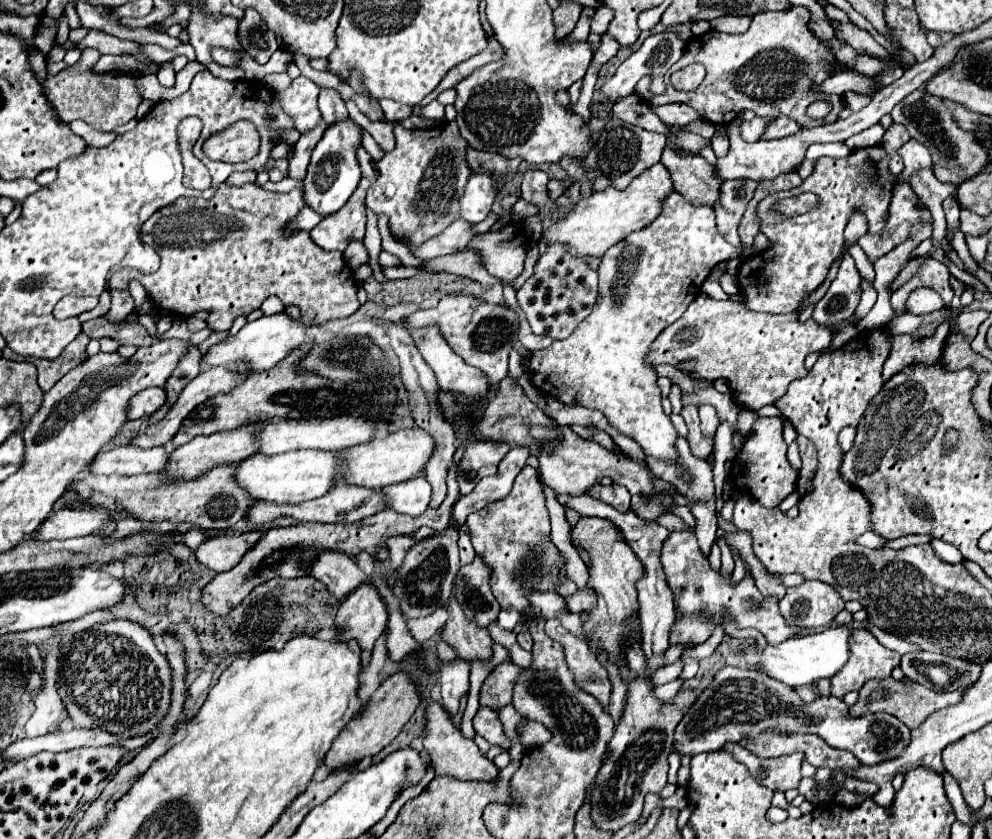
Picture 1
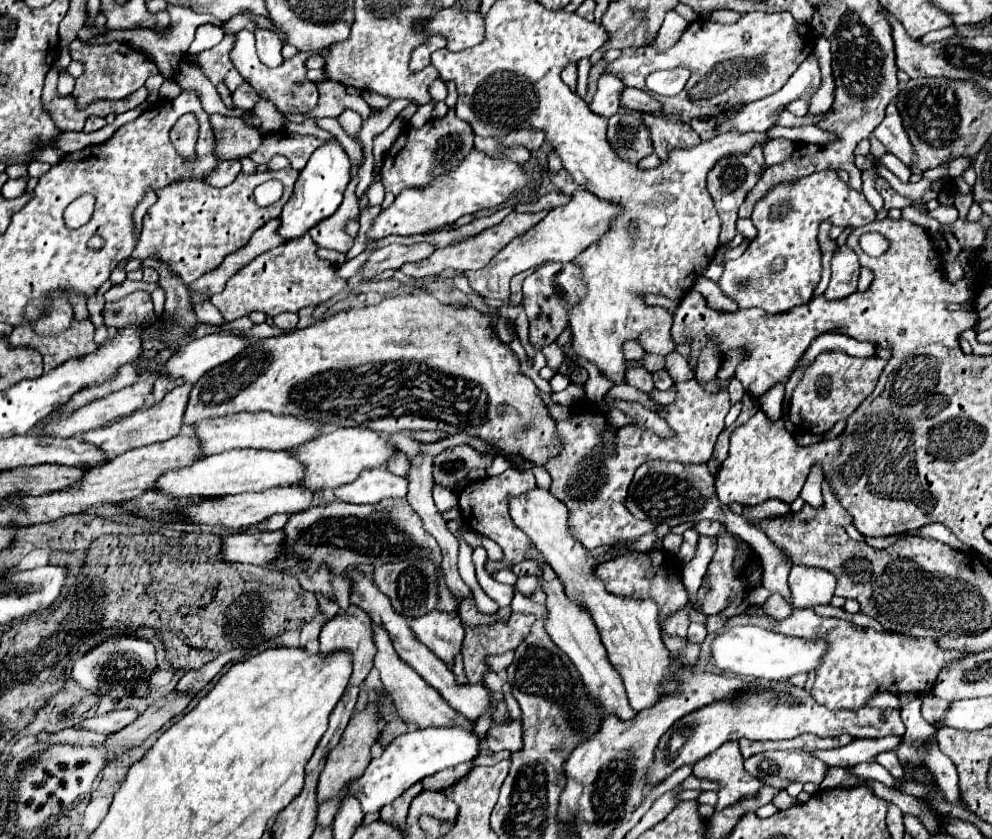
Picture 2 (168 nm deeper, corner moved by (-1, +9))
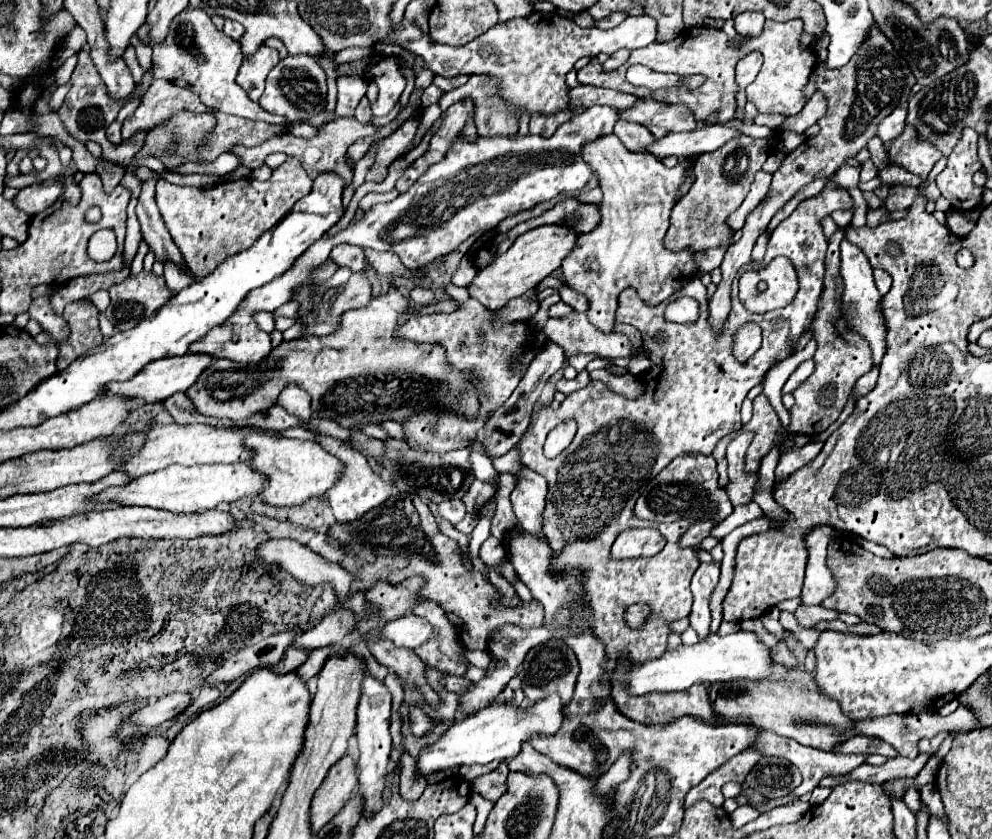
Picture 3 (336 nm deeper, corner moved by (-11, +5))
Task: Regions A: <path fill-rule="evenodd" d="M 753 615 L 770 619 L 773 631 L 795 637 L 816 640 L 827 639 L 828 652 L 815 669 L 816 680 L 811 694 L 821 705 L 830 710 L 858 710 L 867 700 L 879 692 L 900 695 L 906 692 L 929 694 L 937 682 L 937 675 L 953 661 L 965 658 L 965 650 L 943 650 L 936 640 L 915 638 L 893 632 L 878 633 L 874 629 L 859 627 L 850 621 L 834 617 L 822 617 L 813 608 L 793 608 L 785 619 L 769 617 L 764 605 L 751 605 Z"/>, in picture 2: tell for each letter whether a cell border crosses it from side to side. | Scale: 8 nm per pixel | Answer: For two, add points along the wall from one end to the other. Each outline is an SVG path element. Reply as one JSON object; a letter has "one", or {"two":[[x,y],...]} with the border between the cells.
{"A":"one"}

